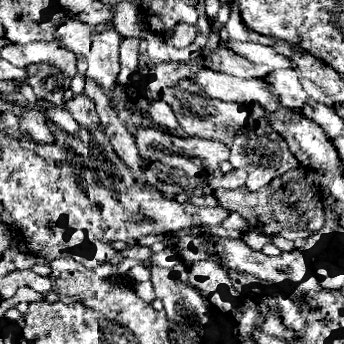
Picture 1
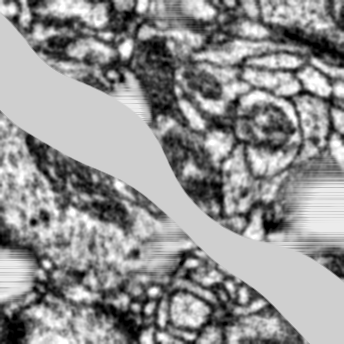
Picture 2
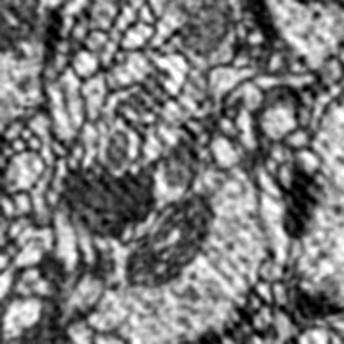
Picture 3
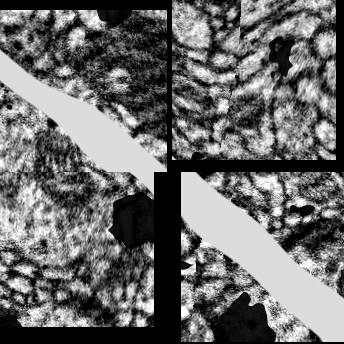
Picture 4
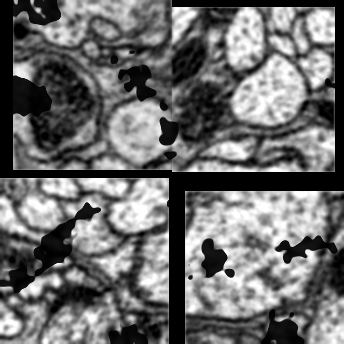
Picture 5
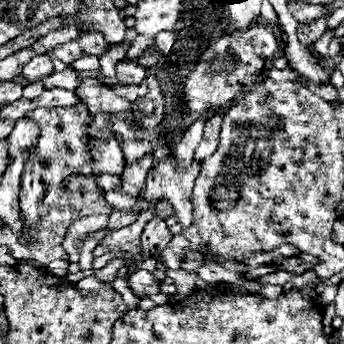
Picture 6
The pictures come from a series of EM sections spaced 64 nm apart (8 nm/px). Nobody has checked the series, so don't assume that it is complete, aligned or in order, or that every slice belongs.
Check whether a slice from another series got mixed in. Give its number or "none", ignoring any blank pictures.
5

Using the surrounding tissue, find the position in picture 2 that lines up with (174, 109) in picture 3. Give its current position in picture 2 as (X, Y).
(240, 157)

